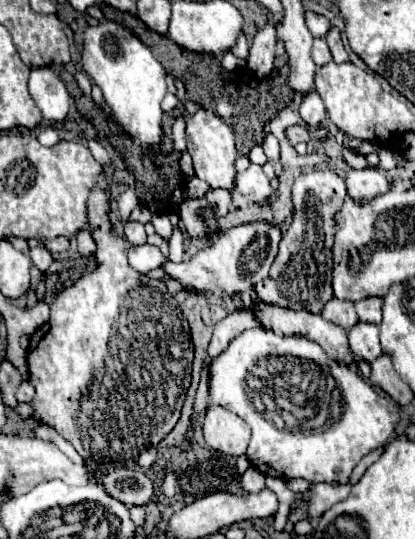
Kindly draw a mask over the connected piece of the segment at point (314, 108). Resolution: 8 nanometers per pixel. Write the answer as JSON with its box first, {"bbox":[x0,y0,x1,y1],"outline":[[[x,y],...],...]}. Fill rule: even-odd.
{"bbox":[300,91,326,127],"outline":[[[310,91],[308,95],[302,97],[300,117],[306,121],[308,127],[318,127],[326,119],[326,107],[316,91]]]}

